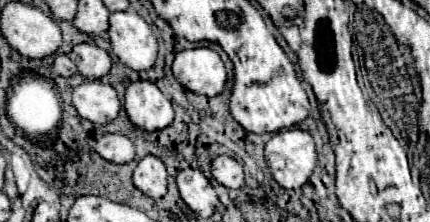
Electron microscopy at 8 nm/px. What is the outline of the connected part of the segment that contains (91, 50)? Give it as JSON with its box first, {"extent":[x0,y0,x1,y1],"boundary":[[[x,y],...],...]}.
{"extent":[70,44,110,80],"boundary":[[[76,44],[70,52],[78,72],[88,80],[98,80],[110,72],[110,56],[96,44]]]}

